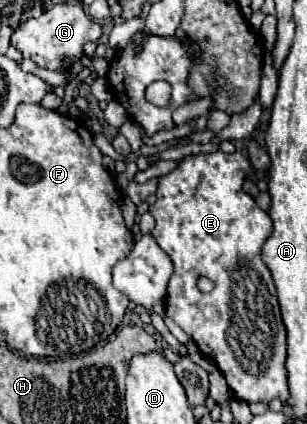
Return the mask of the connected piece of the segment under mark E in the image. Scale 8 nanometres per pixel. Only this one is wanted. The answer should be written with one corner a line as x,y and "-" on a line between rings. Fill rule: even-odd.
214,151
214,153
206,153
206,155
192,155
192,157
186,157
180,161
180,165
170,171
168,175
160,177
160,187
156,191
156,203
150,205
150,213
154,215
156,219
156,227
152,231
152,237
156,239
156,243
170,255
170,259
174,261
174,275
170,279
170,285
168,285
168,295
166,295
166,315
186,333
190,335
200,353
206,357
206,359
212,359
216,363
216,367
222,371
234,399
238,401
246,401
246,403
270,403
272,399
280,399
284,405
290,405
290,391
288,391
288,379
286,379
286,367
284,367
284,361
286,361
286,327
282,323
282,317
280,317
280,307
278,307
278,299
276,299
276,287
274,287
274,281
270,277
270,271
268,267
262,263
260,259
260,249
264,245
264,241
270,237
272,233
272,219
266,211
262,211
256,201
244,193
242,189
242,183
244,183
244,177
246,177
246,171
250,169
250,161
248,157
244,157
242,153
222,153
222,151
-
198,275
204,275
208,277
210,281
214,281
214,289
210,293
202,293
196,285
196,279

